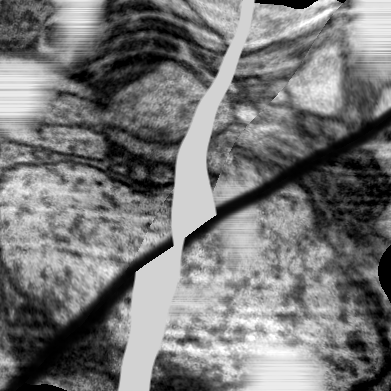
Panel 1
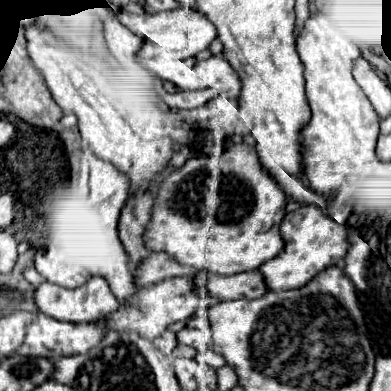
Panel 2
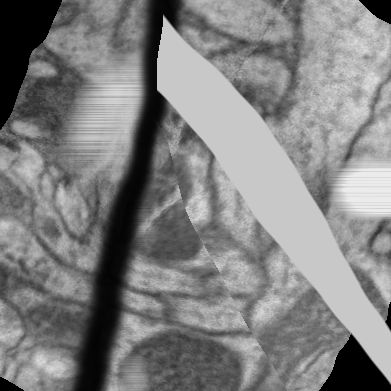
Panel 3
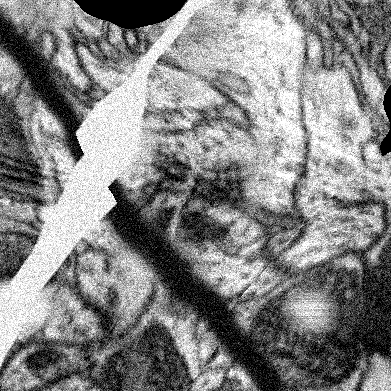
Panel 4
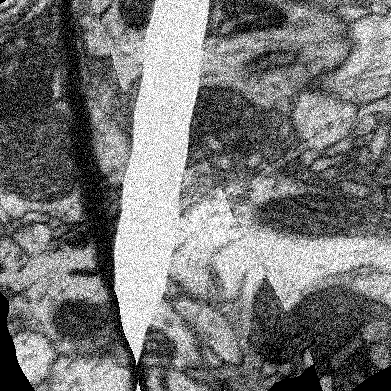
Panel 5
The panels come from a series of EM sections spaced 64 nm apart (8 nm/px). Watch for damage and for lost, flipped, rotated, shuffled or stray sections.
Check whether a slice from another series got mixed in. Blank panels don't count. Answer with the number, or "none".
1

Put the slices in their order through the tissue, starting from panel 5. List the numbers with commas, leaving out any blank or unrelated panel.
5, 4, 2, 3

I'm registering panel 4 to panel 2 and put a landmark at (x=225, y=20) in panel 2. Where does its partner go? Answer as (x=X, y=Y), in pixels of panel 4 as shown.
(x=228, y=83)

